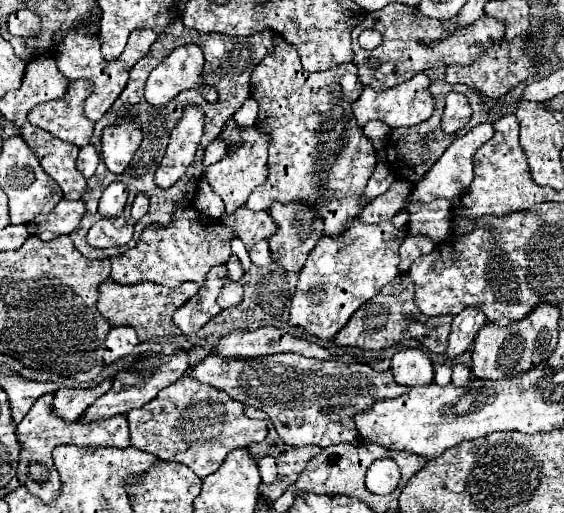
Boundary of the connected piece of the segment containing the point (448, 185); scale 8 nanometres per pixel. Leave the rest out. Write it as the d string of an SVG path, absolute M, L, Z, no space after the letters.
M486 122L486 124L478 124L476 128L472 128L466 136L462 138L456 138L452 142L452 146L438 158L438 162L428 170L428 174L422 178L422 182L416 184L414 192L406 198L408 202L420 202L420 204L426 204L426 202L432 202L434 198L446 198L446 200L452 200L456 196L460 196L472 182L472 156L474 152L492 138L492 126Z

